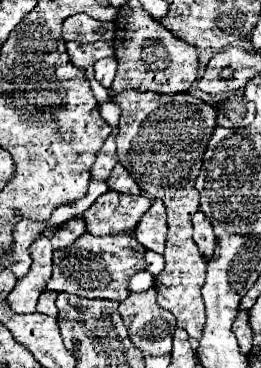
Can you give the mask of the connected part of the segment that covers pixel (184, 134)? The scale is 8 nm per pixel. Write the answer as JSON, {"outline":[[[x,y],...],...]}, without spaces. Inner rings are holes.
{"outline":[[[124,91],[124,95],[116,97],[116,103],[122,109],[120,131],[116,137],[120,163],[140,185],[142,193],[162,199],[168,211],[168,243],[164,251],[166,267],[156,277],[158,305],[176,317],[178,327],[186,329],[192,347],[198,349],[200,331],[206,319],[200,293],[206,277],[206,261],[200,259],[200,251],[192,239],[192,215],[198,211],[200,199],[194,181],[200,173],[206,145],[214,135],[216,109],[190,93],[166,97],[152,91]]]}

